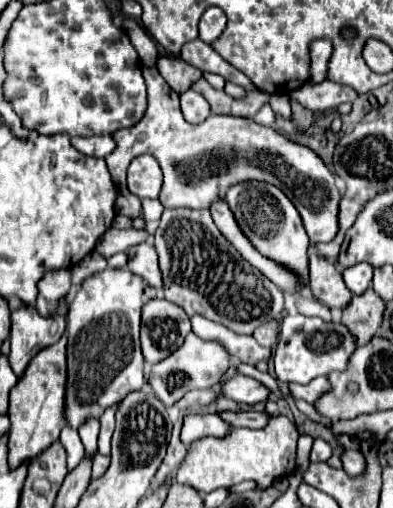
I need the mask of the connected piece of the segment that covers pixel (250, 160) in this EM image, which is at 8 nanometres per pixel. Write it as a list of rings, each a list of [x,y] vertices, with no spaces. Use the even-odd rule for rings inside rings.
[[[143,67],[143,77],[147,83],[147,111],[137,125],[113,133],[117,147],[109,157],[105,157],[109,173],[119,191],[127,189],[126,178],[130,162],[143,153],[155,155],[163,171],[163,191],[159,195],[163,207],[205,209],[211,205],[209,211],[213,215],[215,225],[225,235],[225,239],[241,253],[241,257],[249,261],[255,269],[259,269],[283,293],[297,295],[303,287],[299,285],[299,277],[295,277],[291,269],[275,265],[275,261],[271,261],[269,257],[261,257],[259,251],[251,247],[251,241],[239,229],[227,201],[217,197],[225,197],[231,185],[247,179],[267,181],[279,187],[297,207],[309,239],[313,243],[327,243],[339,231],[337,213],[341,195],[335,187],[333,173],[325,167],[325,163],[313,149],[293,143],[287,137],[279,135],[275,129],[263,127],[253,119],[233,115],[209,115],[199,125],[187,123],[179,107],[179,95],[165,83],[161,73],[157,69]],[[189,171],[201,171],[201,177],[187,177]]]

